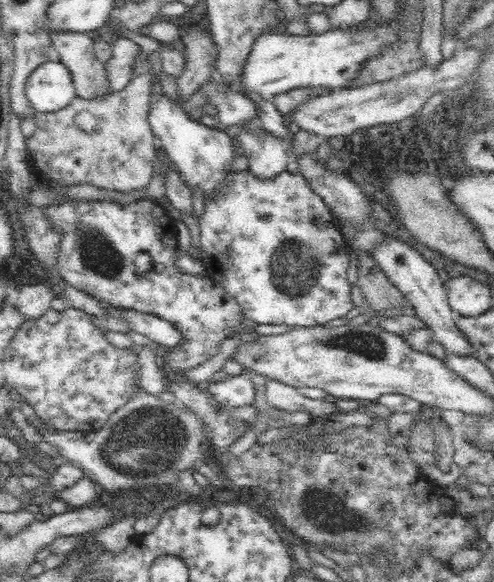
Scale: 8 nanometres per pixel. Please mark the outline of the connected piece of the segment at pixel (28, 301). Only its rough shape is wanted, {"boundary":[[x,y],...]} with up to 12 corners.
{"boundary":[[49,283],[22,285],[17,307],[41,317],[56,298]]}

